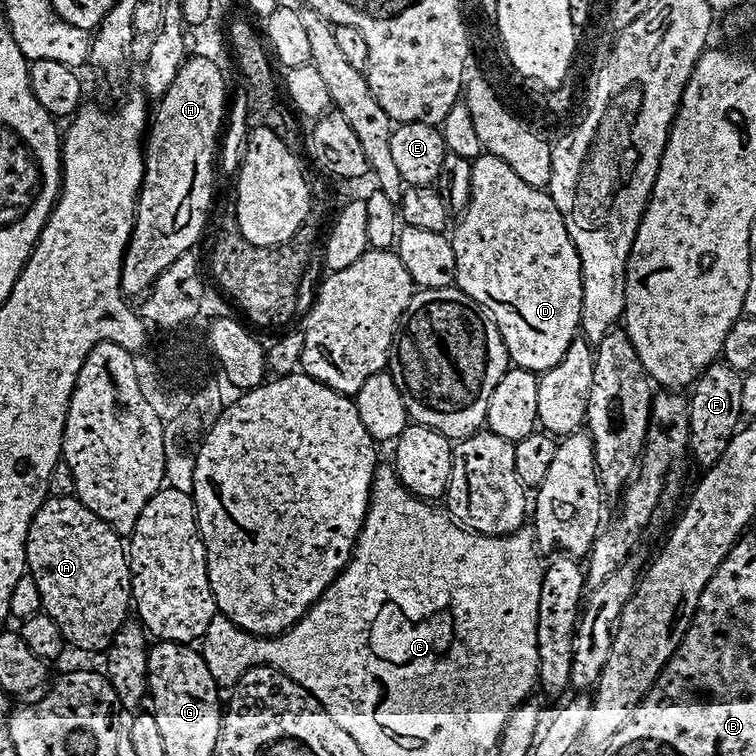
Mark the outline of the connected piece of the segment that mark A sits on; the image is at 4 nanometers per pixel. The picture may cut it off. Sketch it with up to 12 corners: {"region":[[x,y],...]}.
{"region":[[75,495],[24,544],[69,645],[107,649],[130,616],[125,541]]}

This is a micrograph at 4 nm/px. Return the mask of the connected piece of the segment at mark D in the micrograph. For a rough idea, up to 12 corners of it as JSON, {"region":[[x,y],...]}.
{"region":[[472,161],[450,232],[461,288],[509,361],[558,366],[578,250],[545,189]]}

